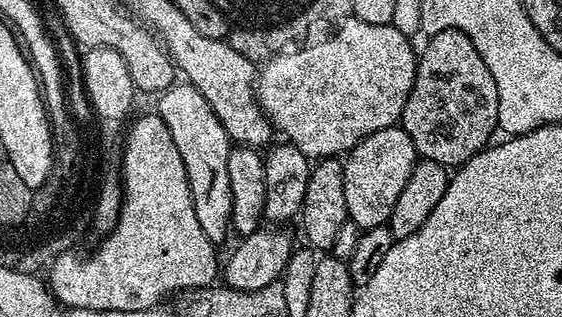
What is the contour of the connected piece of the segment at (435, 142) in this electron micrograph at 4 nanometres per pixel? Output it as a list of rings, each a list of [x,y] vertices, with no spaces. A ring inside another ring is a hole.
[[[442,29],[442,33],[431,36],[427,40],[424,51],[419,52],[416,60],[416,76],[410,89],[410,97],[406,97],[406,105],[400,114],[399,126],[414,141],[417,156],[430,161],[438,161],[438,165],[455,169],[470,157],[489,146],[492,134],[498,131],[498,85],[494,85],[494,77],[490,69],[486,69],[486,61],[482,61],[482,53],[474,49],[474,41],[466,37],[458,29]]]

